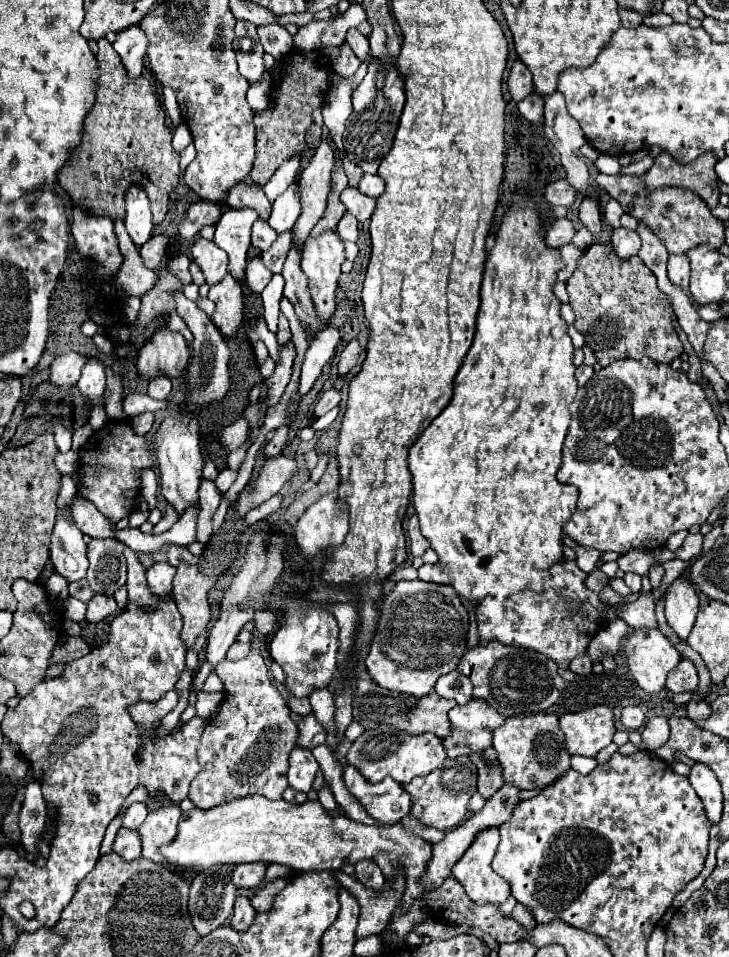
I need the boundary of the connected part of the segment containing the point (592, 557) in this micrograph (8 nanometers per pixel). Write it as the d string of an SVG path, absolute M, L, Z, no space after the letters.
M577 547L575 553L577 553L577 565L579 565L579 569L583 569L585 573L593 573L601 553L597 549L589 549L589 547Z

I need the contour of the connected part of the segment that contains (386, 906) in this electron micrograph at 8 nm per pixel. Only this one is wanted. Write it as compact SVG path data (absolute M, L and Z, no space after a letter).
M399 869L395 879L385 879L385 885L381 889L367 889L363 887L355 877L345 875L341 871L335 873L339 883L359 901L361 913L359 913L359 925L357 925L357 937L365 935L379 935L383 931L393 915L393 911L399 907L403 891L405 891L405 877Z

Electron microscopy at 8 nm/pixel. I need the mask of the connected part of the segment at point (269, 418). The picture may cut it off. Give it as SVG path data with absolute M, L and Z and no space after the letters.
M297 365L297 369L293 369L291 383L287 385L287 391L285 391L285 395L281 397L279 405L275 405L273 409L267 409L265 423L261 425L261 435L259 435L261 443L263 443L265 435L267 435L269 431L273 431L273 427L277 427L277 425L283 423L283 419L285 419L285 409L287 409L287 405L289 405L289 401L291 401L291 397L293 397L293 393L295 393L295 389L297 389L297 385L299 385L299 375L301 375L301 365Z

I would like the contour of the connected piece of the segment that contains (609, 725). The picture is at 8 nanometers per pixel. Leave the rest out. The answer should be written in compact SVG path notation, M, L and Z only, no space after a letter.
M605 705L587 707L579 713L565 713L559 717L559 727L565 733L569 755L595 757L615 735L613 711Z

